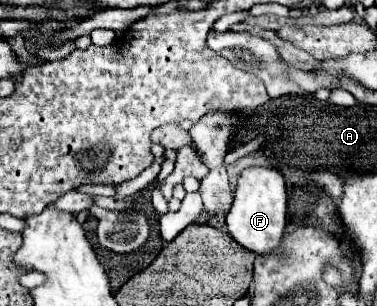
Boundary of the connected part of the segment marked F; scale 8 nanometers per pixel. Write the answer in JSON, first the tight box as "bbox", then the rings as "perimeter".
{"bbox":[227,167,287,255],"perimeter":[[[273,167],[243,169],[233,193],[233,205],[227,213],[229,235],[245,249],[263,255],[279,245],[287,221],[287,189],[283,175]]]}

